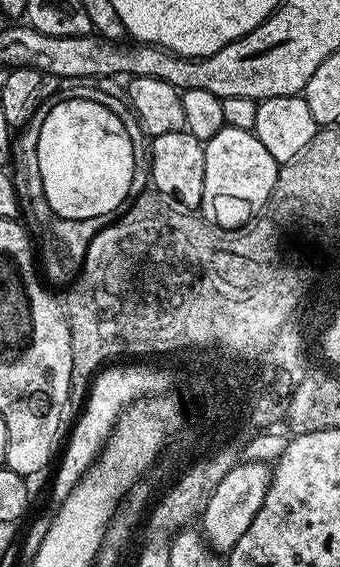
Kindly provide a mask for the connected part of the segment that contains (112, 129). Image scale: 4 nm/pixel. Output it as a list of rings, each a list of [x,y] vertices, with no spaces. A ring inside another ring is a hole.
[[[62,100],[47,110],[42,125],[38,124],[36,131],[39,134],[36,176],[44,184],[48,204],[56,214],[60,214],[60,218],[82,220],[88,213],[100,210],[105,204],[112,206],[116,200],[122,200],[126,184],[132,183],[134,146],[131,132],[125,129],[121,115],[117,116],[108,105],[98,100]]]

